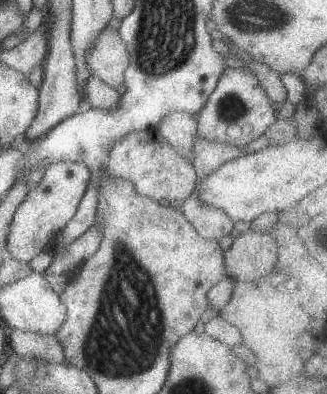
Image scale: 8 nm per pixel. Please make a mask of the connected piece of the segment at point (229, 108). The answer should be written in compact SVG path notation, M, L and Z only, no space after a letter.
M225 67L206 104L194 115L197 134L208 140L244 147L260 135L268 134L275 122L270 103L256 76L247 68Z

